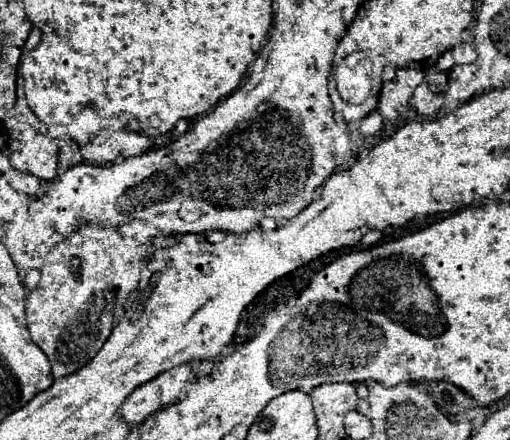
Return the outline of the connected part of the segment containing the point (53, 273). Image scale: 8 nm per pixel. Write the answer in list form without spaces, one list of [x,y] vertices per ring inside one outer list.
[[[102,225],[78,227],[68,239],[56,243],[48,251],[42,267],[42,281],[36,289],[28,293],[26,317],[32,341],[44,351],[44,355],[48,355],[54,379],[78,371],[88,361],[92,361],[92,357],[100,351],[102,343],[112,331],[112,317],[116,307],[126,301],[126,297],[136,289],[140,281],[140,269],[142,269],[140,249],[128,247],[114,227]]]

